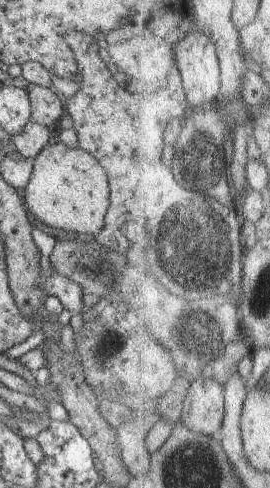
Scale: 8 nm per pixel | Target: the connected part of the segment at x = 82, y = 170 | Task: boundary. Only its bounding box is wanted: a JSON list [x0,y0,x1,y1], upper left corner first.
[22,142,109,239]

